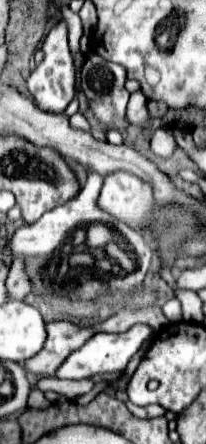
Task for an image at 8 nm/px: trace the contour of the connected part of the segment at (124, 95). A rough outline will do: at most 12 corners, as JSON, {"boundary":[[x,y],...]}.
{"boundary":[[87,54],[81,90],[95,116],[125,128],[127,70]]}

